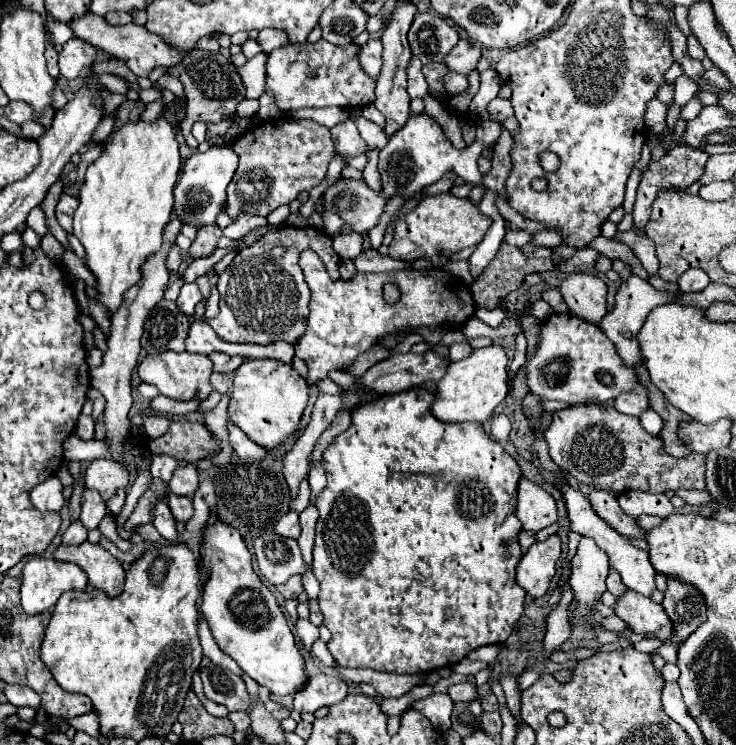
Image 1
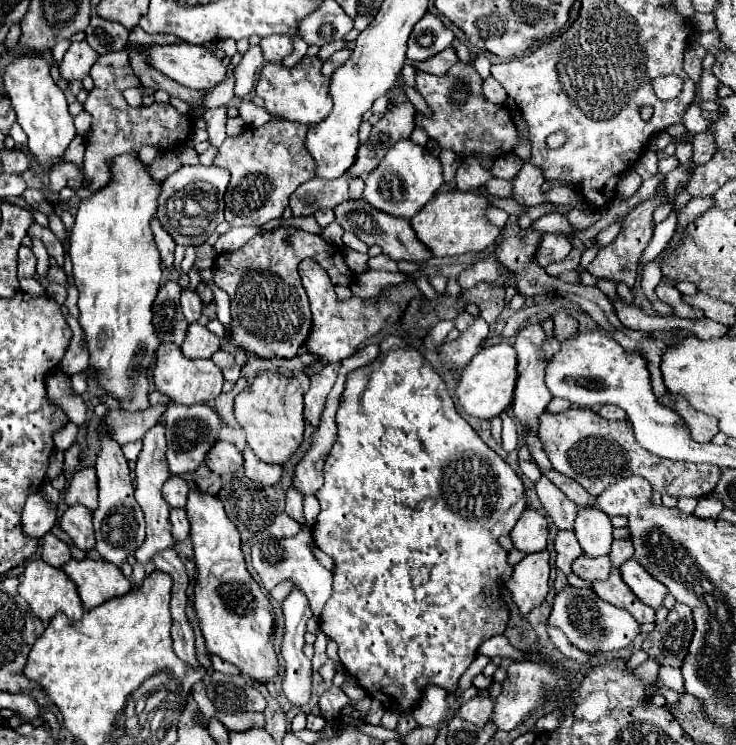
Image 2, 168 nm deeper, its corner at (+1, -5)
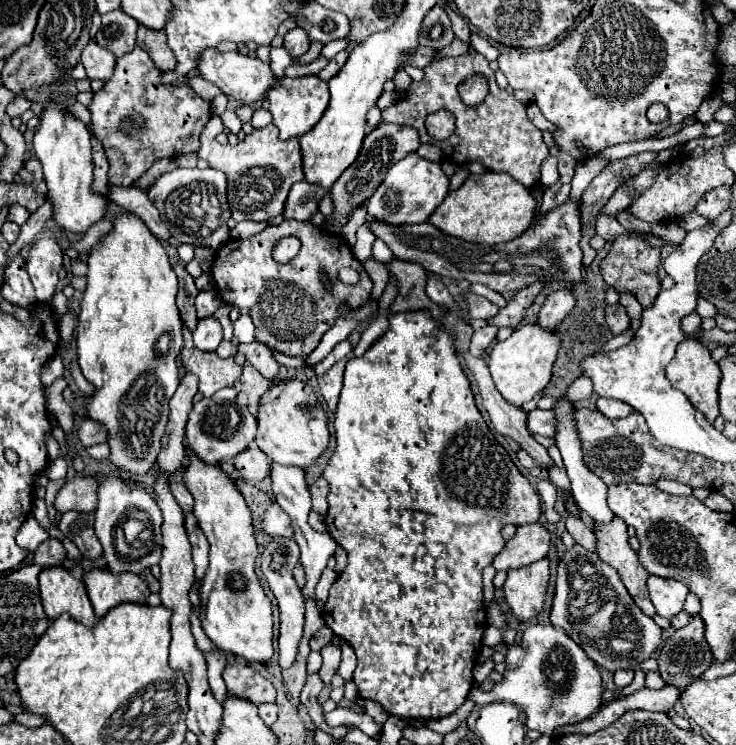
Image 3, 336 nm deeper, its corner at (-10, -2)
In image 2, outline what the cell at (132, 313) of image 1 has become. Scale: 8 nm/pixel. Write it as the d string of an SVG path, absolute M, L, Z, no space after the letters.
M99 433L101 451L97 455L97 479L99 479L99 507L95 509L93 523L95 523L95 549L101 557L113 565L121 565L127 559L127 553L135 551L145 539L145 519L143 511L133 497L133 481L129 461L121 451L121 443L113 441L109 433Z

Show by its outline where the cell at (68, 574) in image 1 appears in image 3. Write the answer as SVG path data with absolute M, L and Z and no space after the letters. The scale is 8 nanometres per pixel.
M62 566L44 568L40 572L40 596L48 620L56 620L64 612L68 612L74 620L90 628L98 620L92 610L92 602L86 594L84 582L74 578Z

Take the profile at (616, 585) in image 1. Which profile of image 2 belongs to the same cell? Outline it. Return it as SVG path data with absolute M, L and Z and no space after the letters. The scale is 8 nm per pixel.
M581 555L575 563L573 563L573 573L579 575L585 581L605 581L611 573L613 565L609 557L597 557L597 559L589 559L585 555Z

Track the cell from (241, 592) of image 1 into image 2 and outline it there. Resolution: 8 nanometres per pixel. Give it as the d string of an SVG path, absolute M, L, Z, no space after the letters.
M195 489L189 493L185 509L191 523L191 541L197 565L195 605L207 651L231 661L249 679L267 683L279 673L279 661L273 649L275 615L267 593L245 567L239 533L225 515L223 503L217 497Z

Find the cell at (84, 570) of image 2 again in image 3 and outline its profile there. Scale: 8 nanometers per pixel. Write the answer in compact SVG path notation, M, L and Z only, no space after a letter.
M90 570L88 574L84 574L84 582L98 618L102 618L108 610L124 602L146 604L146 598L150 596L148 584L136 574L112 574L108 570Z

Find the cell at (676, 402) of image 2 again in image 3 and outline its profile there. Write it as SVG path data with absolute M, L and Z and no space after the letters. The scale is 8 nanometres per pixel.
M684 340L678 348L676 348L676 356L670 360L670 364L666 366L666 378L670 380L670 384L684 392L686 398L690 400L690 404L694 408L698 408L708 422L714 422L718 416L718 384L720 384L720 368L718 364L710 358L710 352L706 346L702 346L700 340Z

